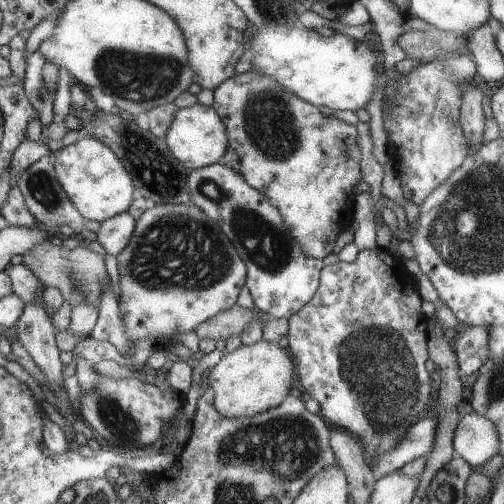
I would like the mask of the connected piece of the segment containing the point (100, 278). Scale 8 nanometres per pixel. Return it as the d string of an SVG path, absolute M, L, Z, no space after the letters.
M49 239L32 245L23 254L23 263L41 280L44 287L54 286L60 290L63 300L71 306L87 302L97 305L101 299L103 288L110 287L110 278L104 265L104 256L93 252L84 243L73 250L63 246L52 245Z

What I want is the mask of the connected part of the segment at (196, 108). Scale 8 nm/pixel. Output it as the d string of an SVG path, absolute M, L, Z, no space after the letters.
M199 103L191 107L181 107L178 110L165 139L171 154L189 171L218 163L230 146L223 117L213 106L203 106Z

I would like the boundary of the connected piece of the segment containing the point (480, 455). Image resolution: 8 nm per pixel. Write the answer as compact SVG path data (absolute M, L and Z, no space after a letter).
M476 411L466 414L460 419L455 430L453 447L456 454L469 462L469 465L476 471L480 466L484 466L488 460L494 458L499 453L499 432L494 423Z

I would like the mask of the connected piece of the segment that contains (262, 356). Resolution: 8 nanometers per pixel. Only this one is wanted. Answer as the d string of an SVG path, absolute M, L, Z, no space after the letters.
M258 341L241 345L233 352L225 352L221 360L211 369L210 387L215 392L215 408L224 417L251 417L269 408L278 406L286 399L293 386L294 364L284 347L277 343Z

